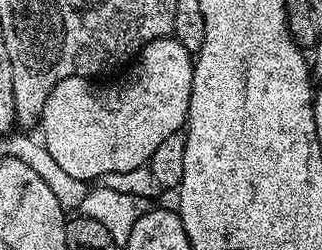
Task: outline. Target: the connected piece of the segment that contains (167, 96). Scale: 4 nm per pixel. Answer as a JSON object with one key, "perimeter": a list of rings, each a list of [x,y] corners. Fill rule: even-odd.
{"perimeter":[[[174,36],[158,38],[139,51],[131,68],[131,75],[124,82],[115,82],[112,86],[95,86],[99,84],[90,78],[70,78],[61,80],[61,84],[49,92],[41,119],[42,145],[69,177],[99,180],[105,174],[120,174],[138,166],[146,166],[153,152],[157,152],[157,144],[169,140],[169,136],[180,133],[186,127],[195,75],[193,54]]]}

